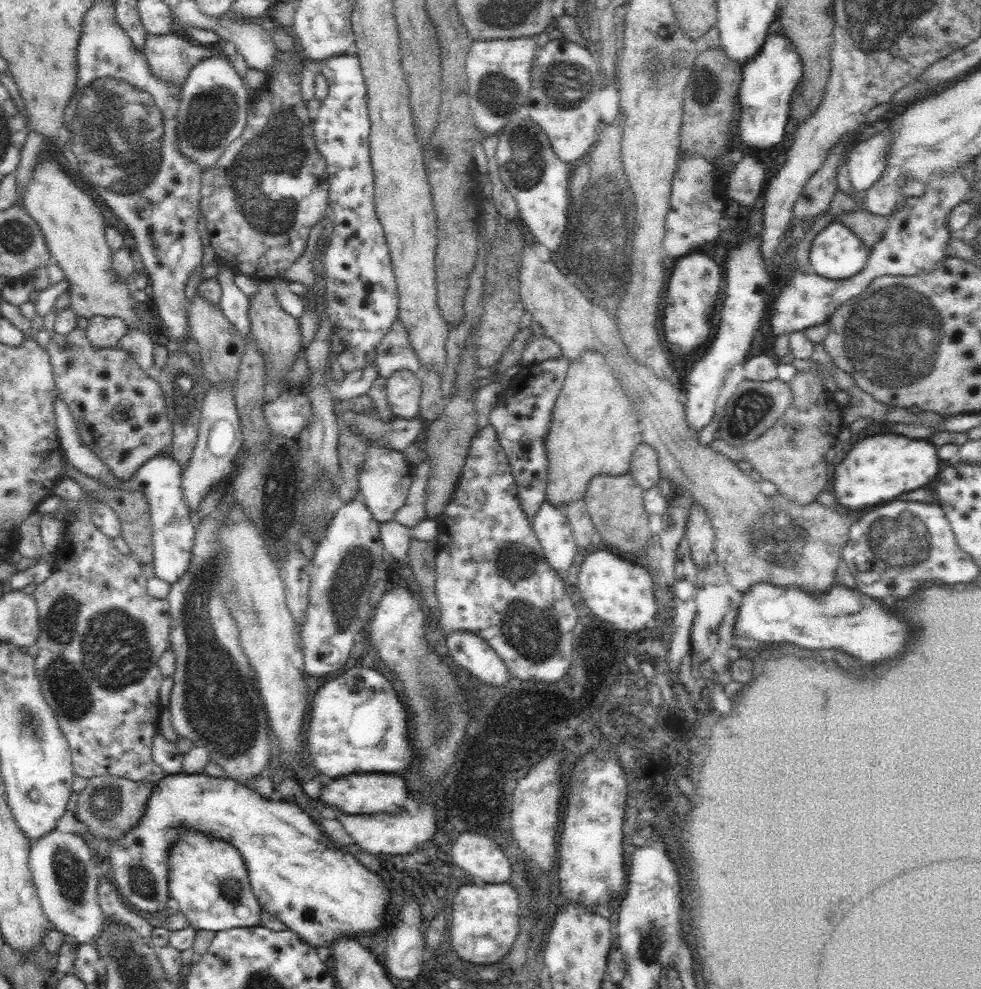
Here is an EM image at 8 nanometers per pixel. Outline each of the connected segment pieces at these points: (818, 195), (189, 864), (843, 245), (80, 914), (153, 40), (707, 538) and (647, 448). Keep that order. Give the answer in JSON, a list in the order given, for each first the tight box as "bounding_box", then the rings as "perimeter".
[{"bounding_box":[793,142,846,220],"perimeter":[[[838,142],[828,154],[823,165],[804,185],[804,189],[793,208],[793,218],[800,220],[815,220],[829,213],[830,202],[838,191],[836,181],[837,166],[845,162],[846,144]]]},{"bounding_box":[167,831,262,932],"perimeter":[[[186,831],[171,846],[167,861],[169,896],[178,902],[179,911],[186,916],[190,926],[193,926],[196,930],[218,932],[236,927],[260,925],[262,908],[252,892],[249,872],[244,859],[233,844],[226,842],[226,840],[205,835],[202,831]]]},{"bounding_box":[810,220,870,278],"perimeter":[[[833,220],[812,241],[810,264],[820,276],[852,278],[866,267],[870,252],[850,228]]]},{"bounding_box":[29,829,105,949],"perimeter":[[[52,829],[50,834],[32,842],[29,850],[29,869],[45,915],[54,928],[64,935],[73,936],[81,948],[90,949],[93,940],[105,925],[105,918],[98,900],[100,867],[93,859],[95,847],[77,835]]]},{"bounding_box":[143,32,220,84],"perimeter":[[[181,32],[165,35],[147,33],[143,53],[156,78],[177,84],[182,84],[192,67],[203,58],[220,55],[202,44],[190,42]]]},{"bounding_box":[684,504,715,576],"perimeter":[[[699,504],[692,505],[691,511],[687,515],[684,536],[689,543],[689,556],[702,576],[702,570],[708,566],[708,556],[713,551],[715,532],[708,514]]]},{"bounding_box":[629,443,661,491],"perimeter":[[[640,443],[630,459],[629,473],[644,491],[652,488],[661,478],[658,453],[649,444]]]}]

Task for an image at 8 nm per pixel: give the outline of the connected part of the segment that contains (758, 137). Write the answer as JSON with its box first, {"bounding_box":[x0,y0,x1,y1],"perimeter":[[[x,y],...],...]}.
{"bounding_box":[735,31,801,150],"perimeter":[[[779,31],[774,36],[770,34],[761,51],[742,65],[741,75],[739,102],[742,105],[742,110],[740,119],[735,123],[735,132],[745,145],[760,150],[782,142],[787,127],[793,122],[791,103],[794,93],[799,91],[799,82],[801,81],[801,65],[797,48],[789,38],[786,38]]]}

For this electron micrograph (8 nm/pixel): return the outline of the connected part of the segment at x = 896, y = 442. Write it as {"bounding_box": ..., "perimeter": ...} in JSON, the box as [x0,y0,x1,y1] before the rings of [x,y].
{"bounding_box":[830,433,940,510],"perimeter":[[[879,433],[849,445],[847,456],[832,466],[830,488],[840,504],[852,510],[872,508],[932,482],[940,472],[938,461],[937,447],[927,439]]]}

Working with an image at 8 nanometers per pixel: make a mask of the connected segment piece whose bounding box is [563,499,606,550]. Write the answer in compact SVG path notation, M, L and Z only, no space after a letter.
M584 499L571 502L563 511L572 527L577 548L584 550L584 548L590 548L590 546L596 546L596 549L606 547L601 534L592 522Z

